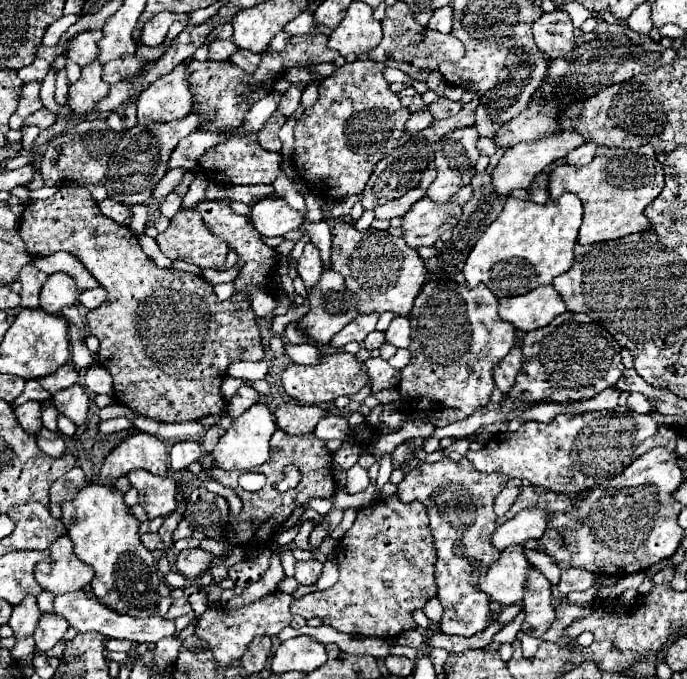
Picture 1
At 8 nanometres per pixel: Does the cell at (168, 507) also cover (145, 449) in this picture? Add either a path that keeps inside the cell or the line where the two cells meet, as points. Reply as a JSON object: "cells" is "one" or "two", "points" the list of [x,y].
{"cells":"two","points":[[127,476],[129,473],[132,473],[134,470],[137,469],[147,470],[149,473],[155,474],[156,476],[164,477],[170,474]]}

